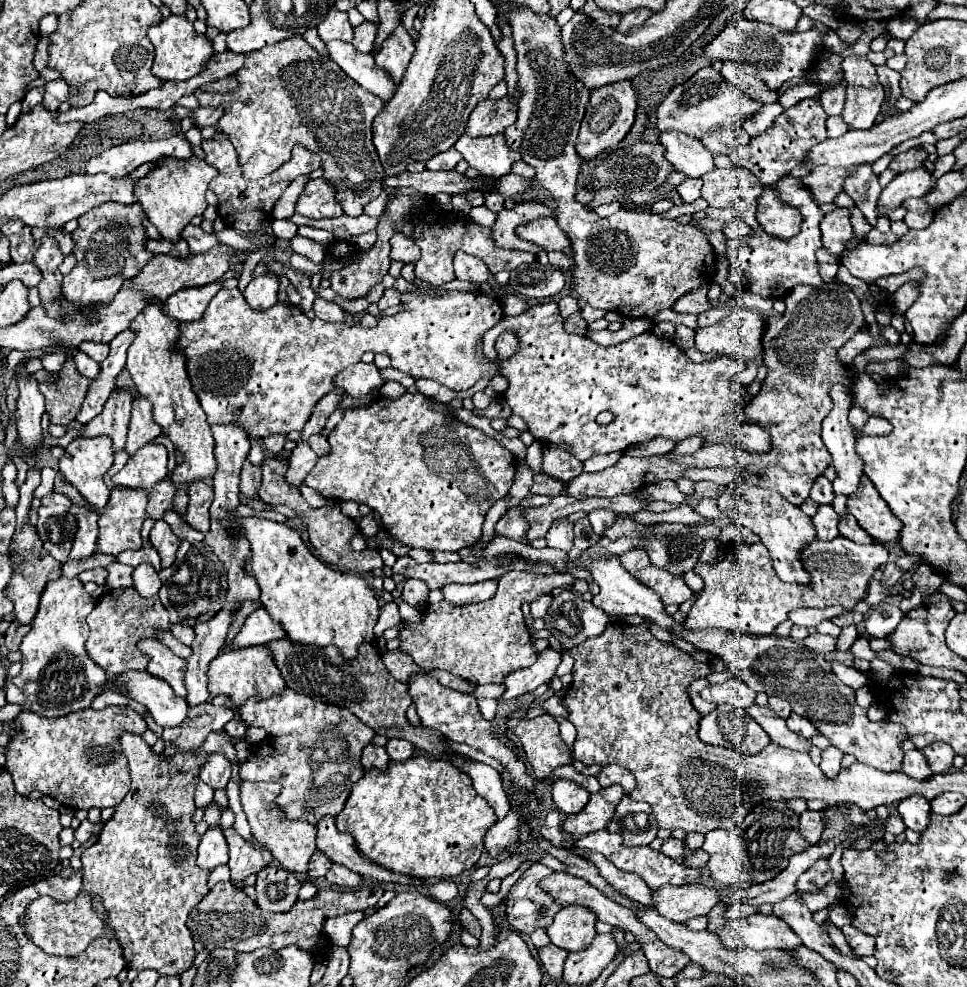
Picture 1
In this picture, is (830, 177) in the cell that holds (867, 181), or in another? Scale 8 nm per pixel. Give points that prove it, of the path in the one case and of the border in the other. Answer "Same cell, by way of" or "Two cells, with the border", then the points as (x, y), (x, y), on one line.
Two cells, with the border (844, 191), (844, 181), (847, 180), (849, 176), (851, 176), (853, 170)

